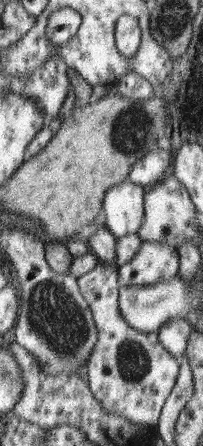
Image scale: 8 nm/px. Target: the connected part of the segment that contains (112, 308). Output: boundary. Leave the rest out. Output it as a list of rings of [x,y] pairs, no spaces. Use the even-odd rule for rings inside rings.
[[[100,263],[91,272],[80,276],[77,284],[96,322],[97,340],[86,368],[90,390],[106,411],[118,411],[144,426],[157,426],[166,399],[180,376],[180,359],[165,349],[157,339],[157,332],[142,333],[126,322],[119,306],[122,284],[116,266]]]

